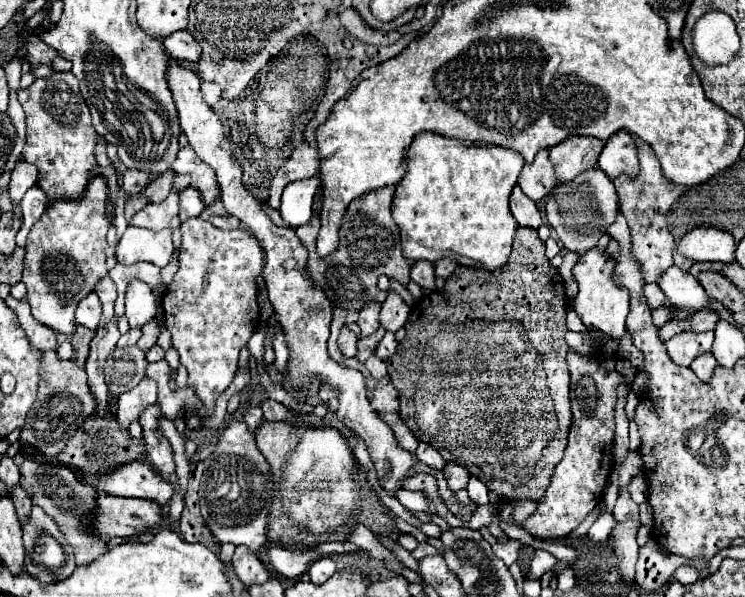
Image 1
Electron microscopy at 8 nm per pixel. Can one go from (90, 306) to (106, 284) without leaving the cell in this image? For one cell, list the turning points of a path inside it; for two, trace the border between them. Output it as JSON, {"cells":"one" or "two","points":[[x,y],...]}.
{"cells":"two","points":[[94,292],[97,293],[102,303],[102,315],[98,329]]}

